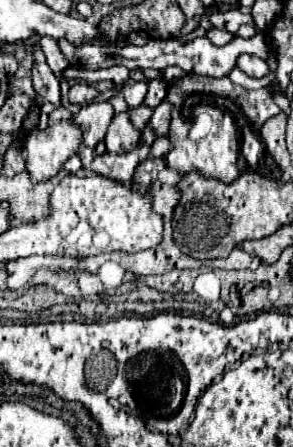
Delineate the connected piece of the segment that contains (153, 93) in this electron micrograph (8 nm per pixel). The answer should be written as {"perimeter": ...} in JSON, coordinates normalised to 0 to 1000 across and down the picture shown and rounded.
{"perimeter":[[[543,177],[509,181],[509,204],[502,204],[502,217],[495,217],[488,235],[529,244],[563,221],[563,213],[570,213],[570,186],[563,181],[543,181]]]}

